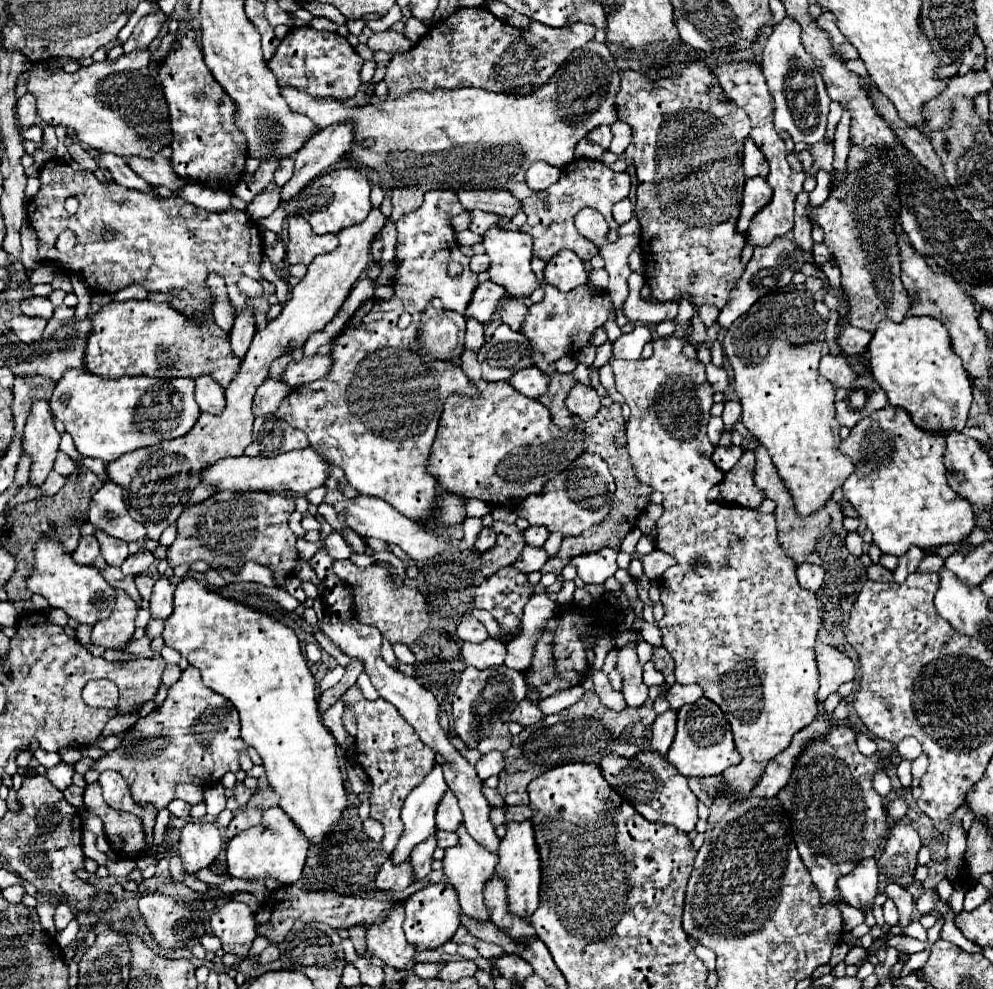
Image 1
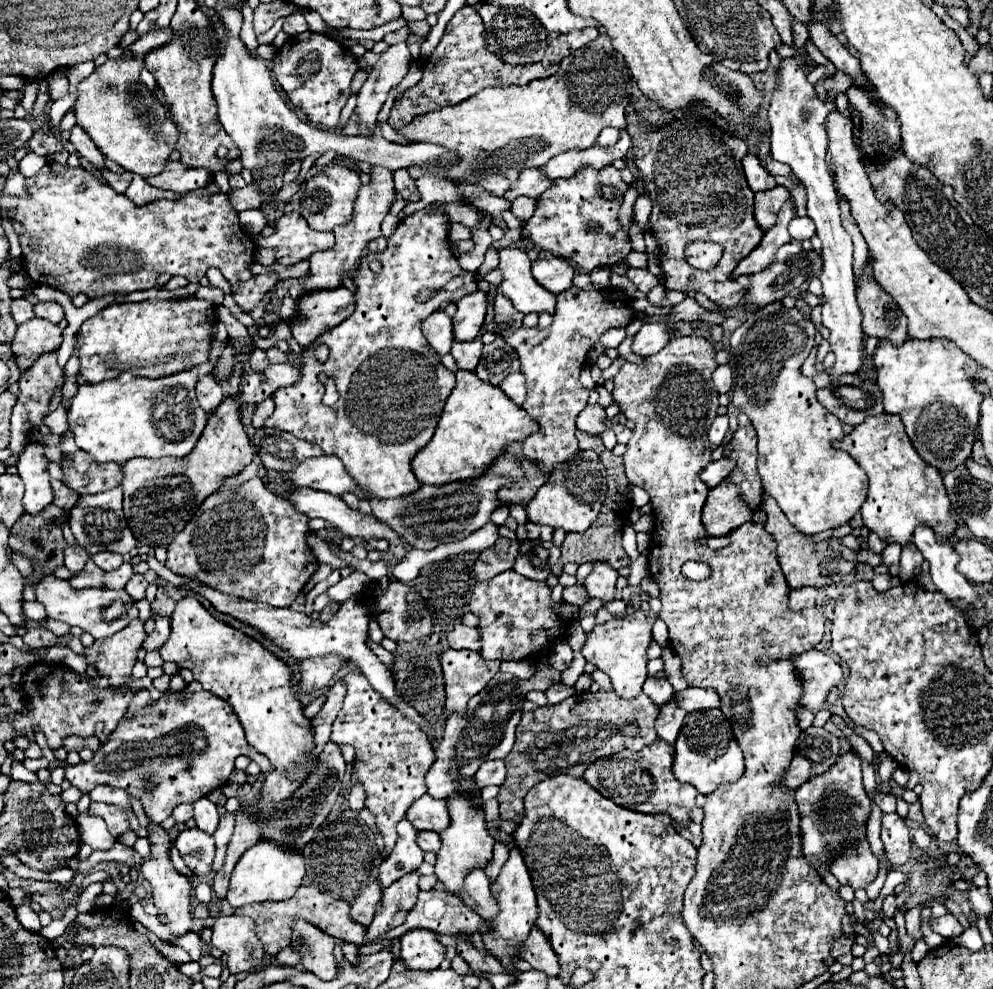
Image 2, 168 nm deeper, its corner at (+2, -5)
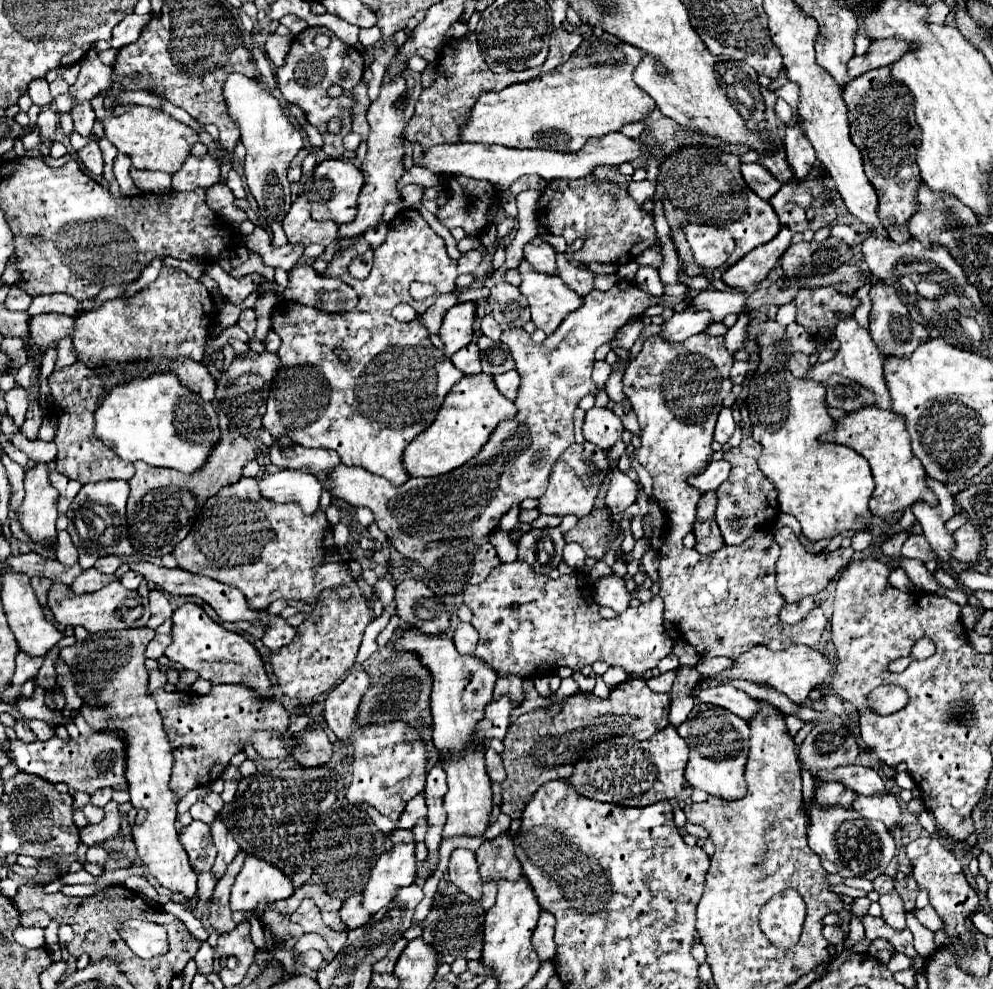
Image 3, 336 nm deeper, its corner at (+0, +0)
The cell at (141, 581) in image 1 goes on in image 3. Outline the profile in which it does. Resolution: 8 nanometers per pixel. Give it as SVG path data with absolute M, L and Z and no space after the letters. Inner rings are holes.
M127 571L127 573L121 577L121 583L123 583L125 589L135 591L135 589L143 583L143 575L139 575L137 571Z

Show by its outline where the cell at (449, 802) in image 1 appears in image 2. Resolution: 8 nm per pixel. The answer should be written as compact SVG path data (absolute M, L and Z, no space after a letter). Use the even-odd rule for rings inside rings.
M425 794L407 810L407 820L413 824L413 828L443 832L445 828L449 828L447 800L435 800Z

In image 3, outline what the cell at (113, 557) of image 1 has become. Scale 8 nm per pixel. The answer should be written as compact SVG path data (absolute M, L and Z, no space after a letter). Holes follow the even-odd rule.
M107 555L107 557L99 557L95 561L95 569L99 569L101 573L115 573L121 563L123 563L123 559L119 555Z

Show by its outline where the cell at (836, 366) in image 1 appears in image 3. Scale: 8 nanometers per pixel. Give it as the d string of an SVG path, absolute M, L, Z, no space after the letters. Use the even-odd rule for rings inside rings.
M795 353L791 355L789 359L789 371L793 373L795 377L803 377L803 375L811 368L809 357L803 353Z

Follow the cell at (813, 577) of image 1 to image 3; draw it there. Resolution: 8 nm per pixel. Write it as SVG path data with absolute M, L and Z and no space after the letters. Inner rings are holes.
M805 597L805 599L797 601L797 603L787 603L781 609L779 617L781 617L783 623L799 623L813 607L815 607L815 599L813 597Z

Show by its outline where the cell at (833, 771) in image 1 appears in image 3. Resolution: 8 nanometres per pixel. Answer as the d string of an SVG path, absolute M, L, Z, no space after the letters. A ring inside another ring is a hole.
M819 781L815 789L815 803L819 807L841 805L845 809L851 809L851 803L855 801L855 797L857 793L839 781Z

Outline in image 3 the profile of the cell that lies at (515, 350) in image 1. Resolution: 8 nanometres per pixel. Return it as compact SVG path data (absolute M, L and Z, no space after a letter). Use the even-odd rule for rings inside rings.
M481 337L479 339L479 349L481 349L481 365L483 365L483 373L487 375L499 375L505 373L509 369L515 369L511 351L505 343L501 341L493 341L489 337Z

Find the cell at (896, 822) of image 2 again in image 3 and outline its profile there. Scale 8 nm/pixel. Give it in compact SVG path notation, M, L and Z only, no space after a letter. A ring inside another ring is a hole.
M891 793L871 795L871 797L857 795L857 799L853 803L853 809L867 819L871 817L871 819L883 821L889 831L893 831L901 821L901 807L897 803L897 797L891 795Z

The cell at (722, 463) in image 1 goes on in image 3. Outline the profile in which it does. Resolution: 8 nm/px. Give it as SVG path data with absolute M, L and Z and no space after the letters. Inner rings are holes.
M713 461L711 465L707 465L707 469L703 473L691 477L689 483L695 487L701 487L703 493L715 491L727 479L729 471L731 471L731 465L727 461Z

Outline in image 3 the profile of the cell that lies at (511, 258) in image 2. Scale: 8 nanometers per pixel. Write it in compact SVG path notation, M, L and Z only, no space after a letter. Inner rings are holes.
M521 259L517 271L521 273L519 291L529 301L531 321L547 335L555 331L567 313L579 307L581 297L571 291L559 275L539 275L527 259Z

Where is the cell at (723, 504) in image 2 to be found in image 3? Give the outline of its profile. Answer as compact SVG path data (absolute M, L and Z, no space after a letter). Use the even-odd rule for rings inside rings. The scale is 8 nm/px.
M707 491L697 507L697 521L695 521L695 549L699 553L713 553L723 545L721 531L715 521L715 491Z

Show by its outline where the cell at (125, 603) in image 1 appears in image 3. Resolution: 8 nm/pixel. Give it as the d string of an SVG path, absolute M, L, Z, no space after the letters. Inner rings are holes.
M137 627L137 629L127 629L127 631L109 631L103 635L89 635L83 641L73 643L71 647L61 649L61 659L69 665L71 673L77 679L77 693L83 699L83 703L95 703L103 705L109 709L111 715L111 727L107 729L119 729L127 737L127 785L129 785L129 795L131 803L135 809L147 809L147 819L143 825L133 825L133 841L137 847L137 855L147 867L149 875L165 889L181 895L181 897L195 897L197 895L197 873L189 863L189 857L179 843L179 835L175 829L175 807L179 797L171 795L171 789L167 787L169 777L171 777L171 765L173 765L173 755L171 747L167 741L167 735L161 725L161 717L157 713L157 705L153 699L147 695L147 679L149 673L145 669L145 647L147 643L155 637L155 631L149 627Z

